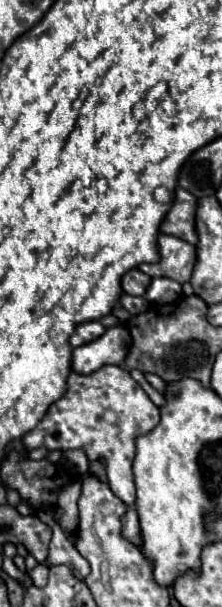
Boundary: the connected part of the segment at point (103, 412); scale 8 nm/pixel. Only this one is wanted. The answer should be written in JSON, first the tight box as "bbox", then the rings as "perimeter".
{"bbox":[21,365,159,545],"perimeter":[[[103,365],[99,371],[93,371],[91,375],[79,375],[79,373],[71,371],[69,389],[65,391],[65,395],[47,409],[45,417],[35,425],[35,429],[31,429],[29,433],[23,435],[21,443],[23,443],[25,451],[33,451],[33,449],[41,449],[41,447],[47,449],[47,451],[67,451],[67,449],[81,447],[81,449],[85,449],[85,453],[91,461],[95,461],[97,457],[105,457],[107,463],[109,463],[109,475],[107,475],[109,487],[117,497],[121,497],[129,505],[129,511],[125,515],[123,535],[131,543],[139,545],[141,543],[141,531],[139,531],[137,513],[135,513],[135,483],[133,483],[133,473],[131,473],[131,461],[135,457],[137,437],[141,437],[143,433],[149,433],[157,423],[159,423],[159,407],[133,381],[129,371],[121,369],[119,365]]]}

